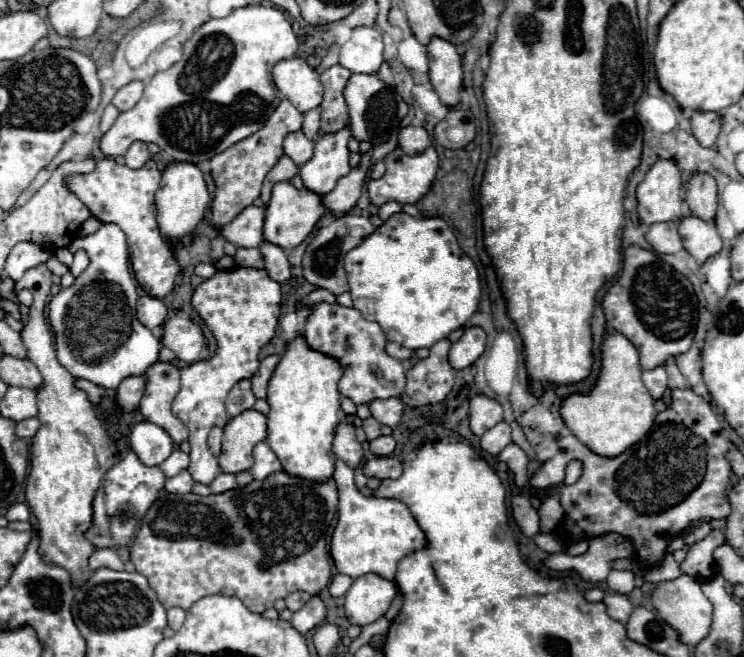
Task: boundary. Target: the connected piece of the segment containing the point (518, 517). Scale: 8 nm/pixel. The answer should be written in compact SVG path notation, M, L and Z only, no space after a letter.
M519 493L511 499L511 507L513 507L513 517L517 521L517 525L521 527L521 531L527 537L533 537L539 533L539 513L537 509L531 505L529 497L525 493Z

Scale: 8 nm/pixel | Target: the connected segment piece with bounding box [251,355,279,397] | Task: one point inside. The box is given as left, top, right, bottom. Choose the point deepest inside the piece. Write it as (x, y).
(261, 378)

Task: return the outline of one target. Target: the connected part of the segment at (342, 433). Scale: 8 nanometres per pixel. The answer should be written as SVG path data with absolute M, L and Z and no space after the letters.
M339 423L335 431L335 441L333 441L333 453L345 461L349 467L359 467L363 459L363 447L355 439L355 427L349 423Z

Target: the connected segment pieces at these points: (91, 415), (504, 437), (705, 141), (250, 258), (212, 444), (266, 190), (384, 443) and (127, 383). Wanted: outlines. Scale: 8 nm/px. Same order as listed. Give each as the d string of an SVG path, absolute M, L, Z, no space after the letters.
M37 265L15 283L15 293L29 289L33 293L33 305L29 307L29 319L23 325L21 339L27 349L29 361L41 371L43 383L37 389L39 421L41 427L31 441L31 469L27 475L25 499L33 511L41 535L39 553L45 561L65 567L71 573L73 585L83 585L91 571L87 567L93 545L83 537L91 525L91 501L101 485L103 475L119 459L115 441L107 435L85 391L75 387L73 375L57 361L53 335L45 323L45 305L51 293L51 271L45 265Z
M505 421L497 423L481 437L481 447L491 455L499 455L509 443L511 443L511 427Z
M695 111L691 115L691 127L693 127L693 135L695 139L703 145L703 147L711 147L721 131L721 115L713 113L713 111Z
M239 247L235 253L235 263L243 265L243 267L263 267L261 263L261 253L259 249L247 249L247 247Z
M213 427L209 433L209 449L213 451L213 455L221 453L221 433L223 433L223 429L219 429L219 427Z
M281 155L281 159L275 163L275 167L265 177L265 183L263 183L263 189L261 189L261 201L267 205L269 203L269 195L271 195L271 187L277 181L289 181L297 173L297 169L299 167L287 155Z
M377 437L377 439L373 439L373 441L369 441L369 451L373 453L373 455L391 455L393 453L393 449L395 449L395 439L393 437Z
M127 377L119 387L117 387L117 393L115 393L115 399L117 399L117 407L121 407L121 411L129 413L133 409L137 409L139 401L141 401L141 395L143 395L143 387L145 387L145 377Z

